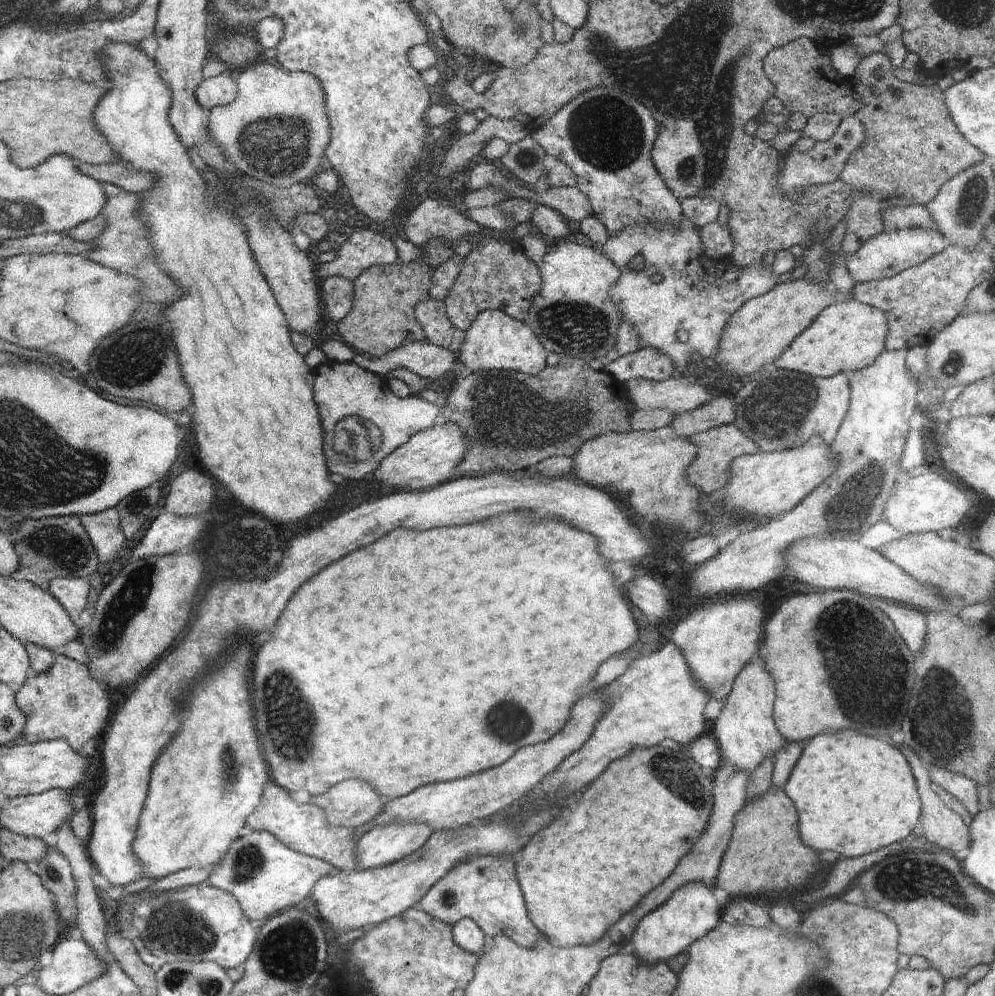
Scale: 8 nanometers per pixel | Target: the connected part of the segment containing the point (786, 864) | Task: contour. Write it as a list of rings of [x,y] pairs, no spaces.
[[[772,784],[761,797],[747,801],[734,816],[733,831],[713,884],[727,890],[732,899],[760,892],[784,892],[802,886],[814,874],[820,863],[818,855],[800,838],[794,803],[782,787]]]

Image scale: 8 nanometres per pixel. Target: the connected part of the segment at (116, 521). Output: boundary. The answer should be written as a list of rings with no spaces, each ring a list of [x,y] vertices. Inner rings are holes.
[[[118,509],[105,510],[93,515],[79,515],[80,522],[84,524],[88,532],[90,542],[95,546],[98,557],[104,564],[114,562],[114,565],[122,563],[119,552],[127,541],[121,529],[120,515]]]

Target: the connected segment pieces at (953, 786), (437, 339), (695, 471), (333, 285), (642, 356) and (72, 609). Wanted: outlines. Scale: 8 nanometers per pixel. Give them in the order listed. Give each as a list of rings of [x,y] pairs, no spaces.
[[[931,766],[928,768],[929,778],[935,788],[942,787],[952,796],[956,796],[974,818],[978,812],[977,782],[971,778]]]
[[[426,298],[426,300],[416,304],[414,312],[423,332],[426,332],[427,341],[440,347],[447,347],[446,342],[452,340],[452,353],[459,353],[463,344],[463,333],[447,319],[445,305],[442,300]]]
[[[734,424],[712,427],[711,430],[690,436],[688,440],[698,448],[698,454],[696,454],[696,458],[692,460],[692,464],[686,470],[686,480],[699,493],[704,492],[708,496],[726,486],[728,474],[730,474],[730,464],[734,462],[734,458],[743,455],[753,456],[760,452],[756,442],[746,438],[742,434],[742,430],[738,430]]]
[[[334,273],[324,280],[322,290],[326,292],[326,310],[330,319],[343,320],[354,306],[354,280]]]
[[[642,346],[634,353],[619,357],[608,364],[604,371],[624,384],[634,378],[658,381],[677,374],[674,362],[666,354],[646,346]]]
[[[58,577],[52,580],[48,592],[61,602],[61,605],[75,619],[88,604],[88,590],[90,582],[88,578]]]

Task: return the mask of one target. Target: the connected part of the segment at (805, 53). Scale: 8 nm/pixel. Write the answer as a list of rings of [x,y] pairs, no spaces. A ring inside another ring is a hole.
[[[805,37],[798,38],[782,47],[774,48],[764,58],[763,72],[768,80],[774,84],[775,97],[783,103],[784,114],[782,114],[782,118],[796,112],[801,112],[808,119],[822,112],[832,112],[838,114],[842,120],[855,114],[864,103],[861,95],[856,96],[854,94],[854,91],[858,88],[855,80],[839,76],[832,66],[831,56],[822,52],[819,44]]]

